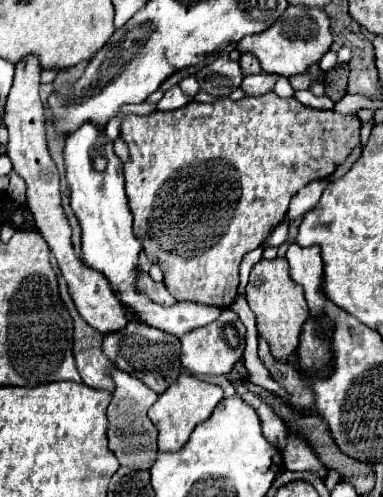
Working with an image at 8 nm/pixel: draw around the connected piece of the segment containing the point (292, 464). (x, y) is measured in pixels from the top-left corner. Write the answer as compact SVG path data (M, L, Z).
M289 432L289 442L283 454L283 464L287 470L315 470L321 478L325 478L327 474L325 466L321 466L319 458L315 458L309 446L305 446L305 442L301 442L301 438L297 438L291 432Z

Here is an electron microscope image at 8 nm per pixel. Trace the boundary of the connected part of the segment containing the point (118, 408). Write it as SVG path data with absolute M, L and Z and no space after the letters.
M113 368L111 376L115 380L115 392L113 392L113 400L107 408L107 416L109 416L109 450L117 456L121 466L127 466L131 470L149 470L157 458L157 430L151 424L151 420L147 418L147 410L155 404L157 394L145 386L139 378L135 378L133 374L127 374L123 370Z

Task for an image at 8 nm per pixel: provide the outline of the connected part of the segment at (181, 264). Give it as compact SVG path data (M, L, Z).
M267 92L257 98L241 98L237 102L231 102L227 98L219 98L215 104L201 104L201 102L189 102L181 110L173 110L171 114L153 112L149 116L135 116L129 114L121 124L121 136L129 146L129 160L125 162L125 192L129 198L129 208L133 214L133 232L139 238L143 252L153 264L159 264L165 276L165 286L173 294L175 300L189 300L199 304L211 304L219 308L227 308L229 302L237 296L239 286L239 264L241 258L255 250L263 248L265 240L277 228L285 214L289 200L309 182L329 178L339 164L345 162L345 158L351 154L351 150L359 144L359 128L361 122L357 114L337 114L335 110L315 110L307 108L295 98L279 98L275 92Z

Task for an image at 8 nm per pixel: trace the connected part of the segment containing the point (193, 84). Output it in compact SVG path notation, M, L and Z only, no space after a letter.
M187 76L179 82L179 88L189 96L189 98L195 98L195 94L199 92L199 86L197 86L197 80L193 76Z

